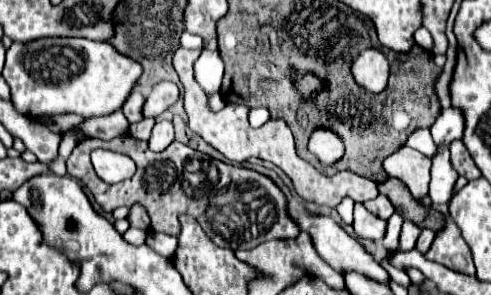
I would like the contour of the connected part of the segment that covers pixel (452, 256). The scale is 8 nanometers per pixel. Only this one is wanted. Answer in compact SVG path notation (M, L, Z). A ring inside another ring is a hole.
M447 219L445 227L435 235L435 241L433 241L431 249L425 253L425 257L429 261L441 263L457 273L475 275L471 251L459 233L459 227L451 219Z

